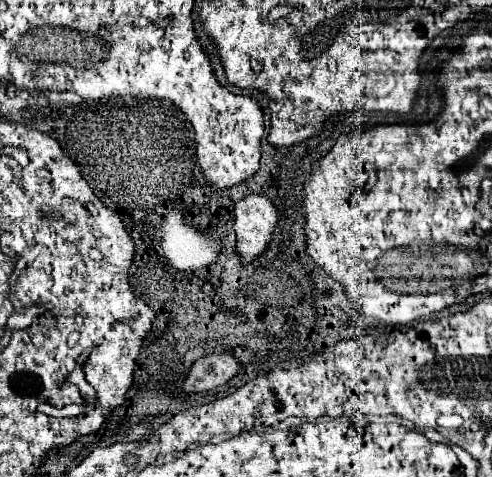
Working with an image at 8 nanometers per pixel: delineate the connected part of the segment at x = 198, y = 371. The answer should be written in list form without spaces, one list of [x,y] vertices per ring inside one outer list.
[[[224,353],[224,355],[208,355],[198,359],[190,375],[184,381],[184,391],[186,393],[198,393],[198,391],[210,391],[216,389],[218,385],[228,383],[234,375],[240,373],[240,363],[236,357]]]

